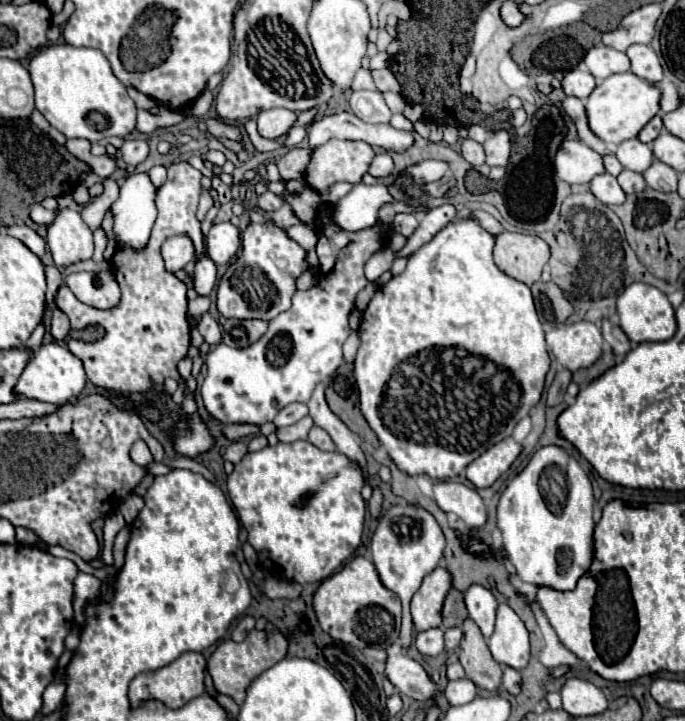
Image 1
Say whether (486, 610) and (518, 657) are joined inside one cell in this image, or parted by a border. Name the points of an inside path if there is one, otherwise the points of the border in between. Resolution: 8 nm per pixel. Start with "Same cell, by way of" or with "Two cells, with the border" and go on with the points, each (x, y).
Two cells, with the border (487, 640), (493, 635), (495, 629), (496, 613), (499, 604)

